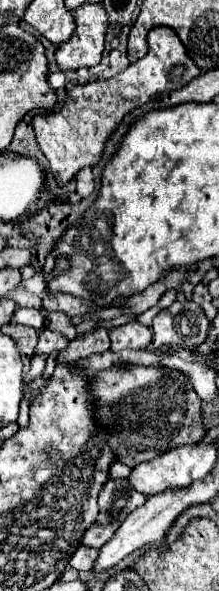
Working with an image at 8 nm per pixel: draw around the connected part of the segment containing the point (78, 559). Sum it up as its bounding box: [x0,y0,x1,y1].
[70,547,98,571]

